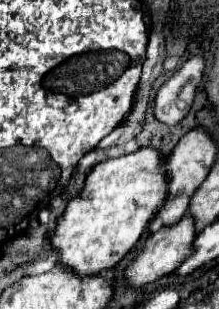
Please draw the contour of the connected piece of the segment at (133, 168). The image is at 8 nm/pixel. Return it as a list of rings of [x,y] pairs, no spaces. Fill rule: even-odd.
[[[140,148],[120,158],[96,164],[86,176],[80,196],[72,196],[56,226],[48,232],[52,248],[58,250],[58,262],[78,276],[92,276],[112,268],[140,240],[144,228],[152,222],[156,206],[166,198],[168,176],[158,150]]]

